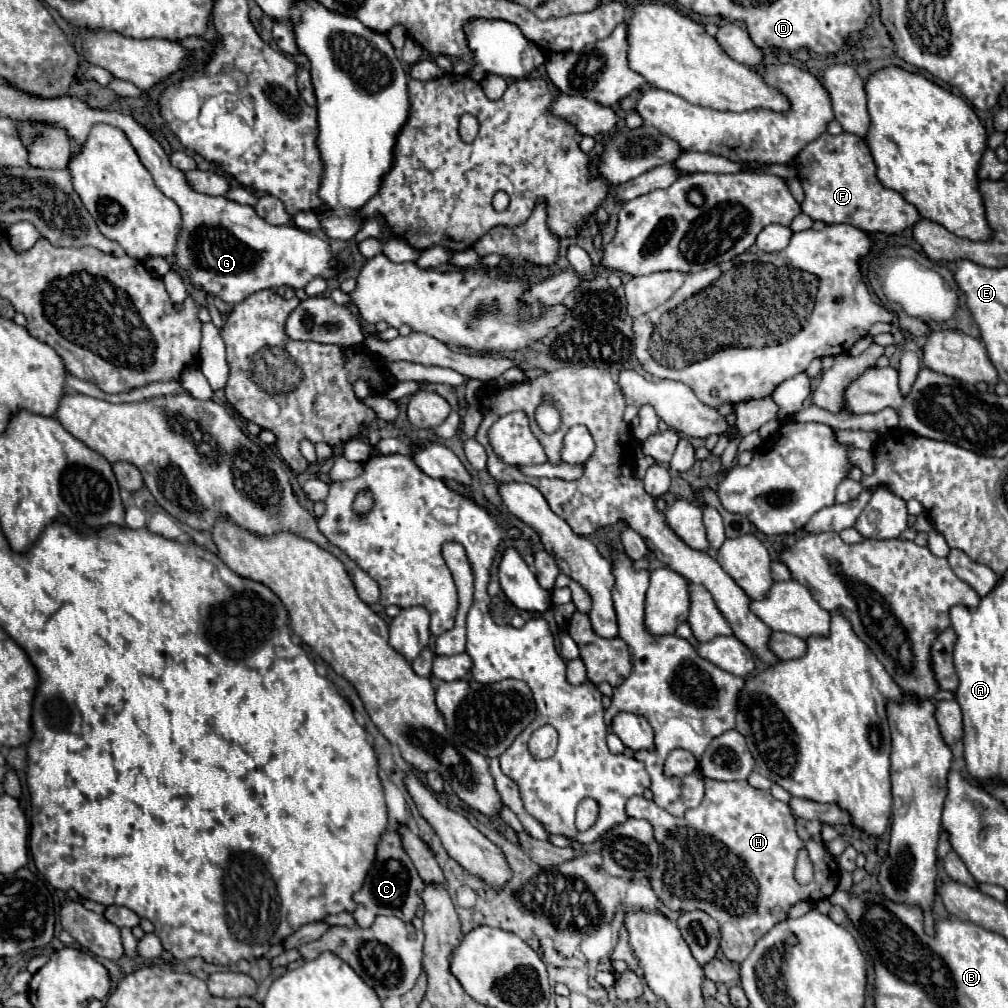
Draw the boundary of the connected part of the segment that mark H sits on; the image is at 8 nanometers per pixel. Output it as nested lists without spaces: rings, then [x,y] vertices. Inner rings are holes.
[[[706,779],[704,781],[704,789],[706,789],[706,795],[704,795],[704,801],[700,803],[700,807],[694,807],[694,809],[688,809],[682,817],[674,817],[670,815],[668,811],[664,811],[662,807],[658,807],[654,801],[646,801],[644,797],[632,797],[626,805],[626,813],[628,817],[638,817],[638,819],[648,819],[652,825],[654,825],[654,837],[656,841],[660,843],[660,859],[658,859],[658,865],[656,865],[656,871],[648,877],[654,893],[658,895],[658,899],[662,899],[662,903],[672,909],[672,911],[694,911],[694,909],[700,909],[700,911],[706,911],[710,917],[714,917],[720,925],[720,949],[724,951],[724,955],[730,959],[730,961],[736,961],[736,963],[742,963],[748,953],[752,951],[752,947],[756,945],[756,941],[766,935],[776,923],[784,921],[788,917],[788,909],[800,901],[820,901],[820,899],[826,899],[830,897],[836,887],[838,887],[838,879],[840,879],[840,869],[838,869],[838,863],[836,859],[828,853],[828,849],[824,847],[824,843],[812,843],[812,841],[802,841],[796,833],[796,819],[790,811],[790,807],[778,799],[772,797],[770,791],[760,791],[760,789],[754,789],[748,785],[748,781],[744,783],[720,783],[720,781],[712,781],[712,779]],[[800,849],[806,849],[808,851],[808,857],[814,865],[814,881],[808,883],[808,885],[798,885],[796,879],[794,879],[794,865],[796,865],[796,857],[798,857],[798,851]]]

